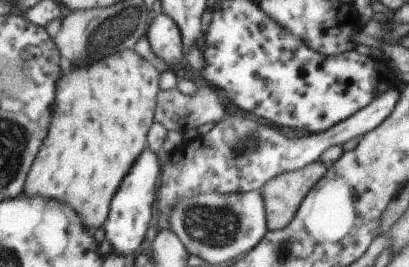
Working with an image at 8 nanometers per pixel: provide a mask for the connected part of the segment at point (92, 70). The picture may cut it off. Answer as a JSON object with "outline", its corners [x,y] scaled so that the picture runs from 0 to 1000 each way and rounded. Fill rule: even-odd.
{"outline":[[[286,191],[274,206],[215,247],[156,258],[156,296],[147,296],[142,408],[127,446],[127,491],[108,528],[98,596],[88,596],[68,655],[64,730],[127,738],[161,760],[188,790],[218,865],[232,865],[262,831],[271,798],[271,760],[284,719],[328,625],[340,581],[359,558],[362,502],[381,457],[381,404],[391,348],[391,266],[333,191]]]}

